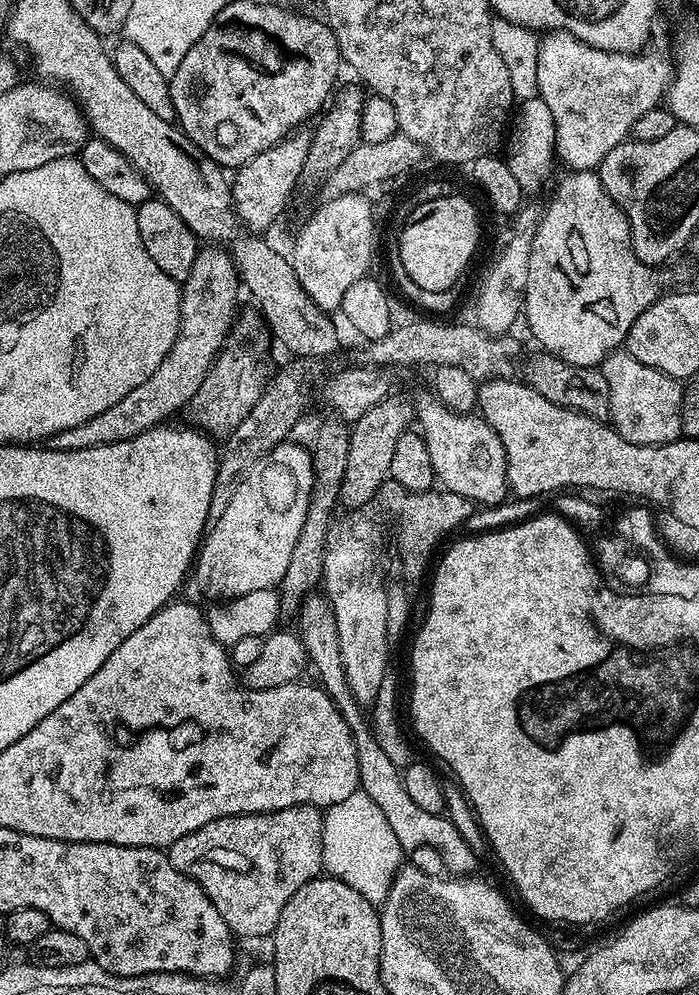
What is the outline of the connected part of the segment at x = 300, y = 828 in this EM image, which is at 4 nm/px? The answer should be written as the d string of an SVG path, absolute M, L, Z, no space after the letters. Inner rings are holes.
M299 804L298 806L283 808L277 812L258 812L254 816L227 816L226 818L218 818L214 822L206 822L206 826L202 826L182 838L178 838L178 842L170 845L166 851L168 853L168 861L172 863L174 870L178 870L182 874L186 874L194 882L198 882L198 886L202 886L202 890L210 898L210 902L214 902L214 906L218 906L218 914L222 914L229 932L237 937L265 936L265 938L268 938L275 933L276 923L280 921L280 915L286 906L286 902L290 902L290 898L299 888L306 886L306 882L315 880L317 876L321 875L324 867L322 862L323 825L324 812L321 809L314 807L313 804Z

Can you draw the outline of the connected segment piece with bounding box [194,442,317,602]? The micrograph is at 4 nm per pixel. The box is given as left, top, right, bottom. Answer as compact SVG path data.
M281 442L276 445L240 480L221 520L214 524L213 532L209 536L207 533L199 545L194 560L196 580L206 595L213 596L213 601L233 600L235 596L250 594L250 590L276 588L286 574L290 556L311 504L312 489L317 484L311 451L300 444L290 443Z

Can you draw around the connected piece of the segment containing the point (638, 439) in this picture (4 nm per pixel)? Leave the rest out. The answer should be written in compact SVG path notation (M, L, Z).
M627 350L609 352L600 373L608 387L608 416L616 433L632 444L668 444L681 439L681 385L671 376L662 374L634 358Z

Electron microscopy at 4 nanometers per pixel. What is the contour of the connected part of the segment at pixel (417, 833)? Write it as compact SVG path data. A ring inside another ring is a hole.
M331 606L326 609L326 616L330 616L332 626L324 628L322 618L312 622L310 626L298 624L298 635L305 646L305 653L309 663L312 664L320 678L319 685L324 689L329 697L334 701L335 706L342 714L342 718L348 723L348 728L352 732L352 741L356 747L356 757L358 758L358 774L360 775L359 787L382 810L386 817L386 822L390 822L390 830L394 830L394 838L398 838L401 848L405 853L412 854L419 848L429 848L438 859L444 863L445 873L451 874L456 878L468 878L473 875L476 868L476 852L468 845L466 837L460 833L460 828L454 821L448 820L447 815L435 816L428 813L427 810L421 810L413 800L410 794L406 794L404 777L401 769L396 767L394 762L386 754L384 745L376 740L375 733L364 721L362 708L356 703L354 697L347 686L344 668L342 666L341 650L338 643L338 626L335 610ZM316 632L316 636L314 636ZM322 634L322 636L318 636Z

